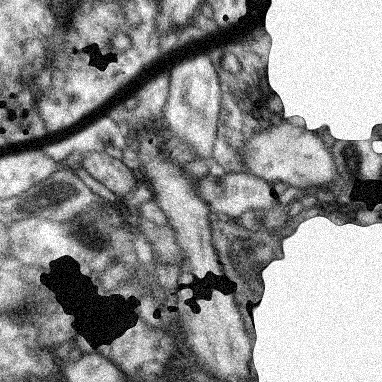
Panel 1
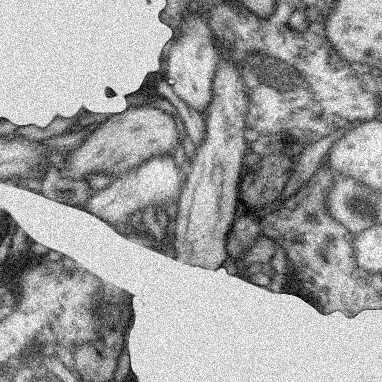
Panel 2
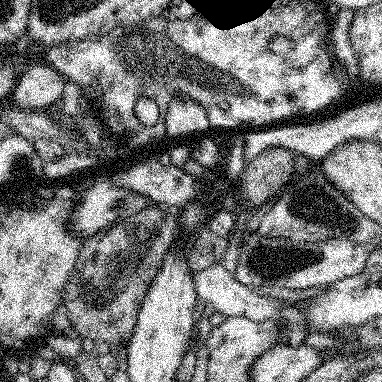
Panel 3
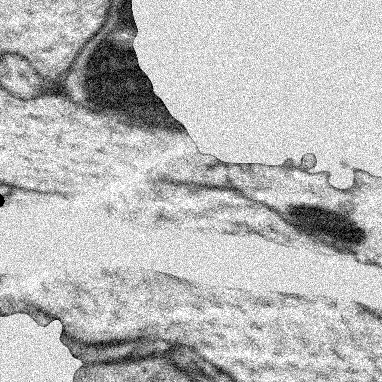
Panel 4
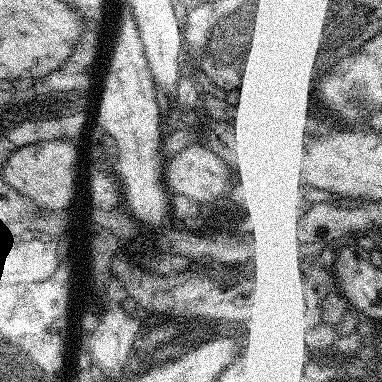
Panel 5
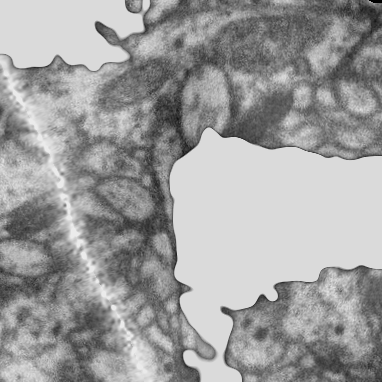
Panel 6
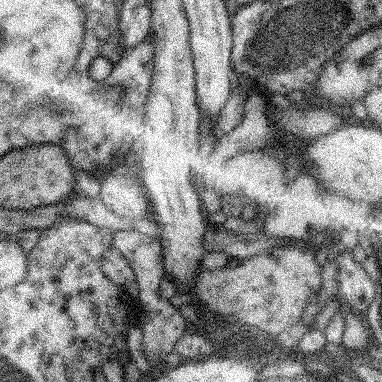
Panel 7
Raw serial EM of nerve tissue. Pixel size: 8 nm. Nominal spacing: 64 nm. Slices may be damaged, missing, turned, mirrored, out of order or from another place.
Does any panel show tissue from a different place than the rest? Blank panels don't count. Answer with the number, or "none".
4

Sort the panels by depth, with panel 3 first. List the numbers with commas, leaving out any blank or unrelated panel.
3, 1, 6, 2, 7, 5

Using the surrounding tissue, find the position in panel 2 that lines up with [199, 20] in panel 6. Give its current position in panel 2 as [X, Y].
[202, 2]

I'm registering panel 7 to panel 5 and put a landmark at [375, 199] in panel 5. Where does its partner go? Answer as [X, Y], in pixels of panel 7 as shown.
[374, 202]

